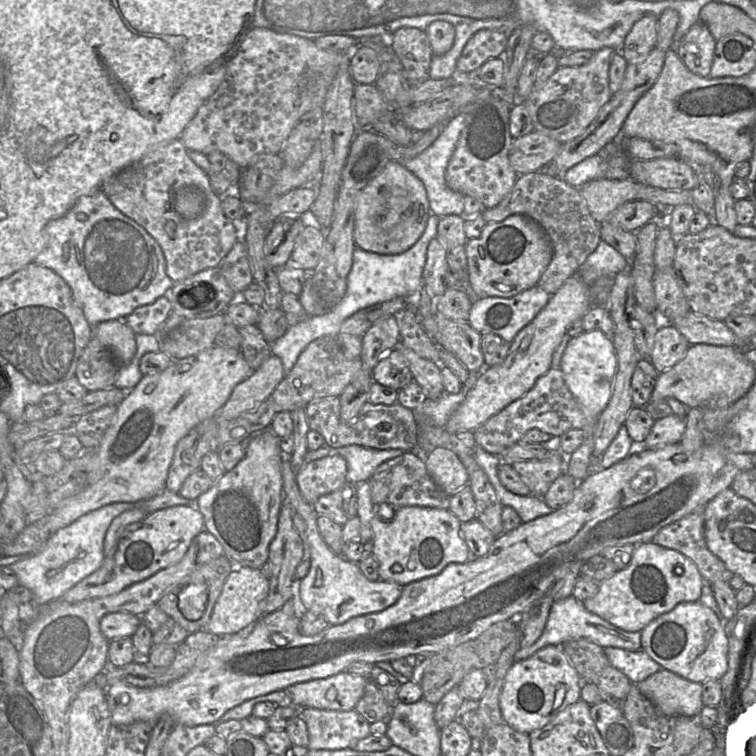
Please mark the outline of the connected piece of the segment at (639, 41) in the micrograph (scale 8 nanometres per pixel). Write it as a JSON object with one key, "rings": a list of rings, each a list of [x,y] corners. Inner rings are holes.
{"rings":[[[644,16],[628,33],[621,54],[628,64],[638,63],[656,47],[658,18]]]}

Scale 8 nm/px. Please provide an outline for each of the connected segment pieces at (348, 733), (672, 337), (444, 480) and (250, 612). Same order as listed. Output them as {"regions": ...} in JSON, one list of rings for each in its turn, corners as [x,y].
{"regions":[[[[300,709],[308,728],[308,750],[354,749],[357,742],[370,735],[371,724],[354,709]]],[[[662,322],[655,335],[649,360],[661,373],[682,360],[689,346],[688,340],[673,324]]],[[[432,448],[428,453],[425,465],[437,486],[450,496],[469,485],[468,470],[456,453],[448,448]]],[[[235,566],[214,606],[210,621],[203,630],[220,637],[249,630],[263,616],[263,605],[268,597],[269,589],[270,580],[261,573],[260,569]]]]}

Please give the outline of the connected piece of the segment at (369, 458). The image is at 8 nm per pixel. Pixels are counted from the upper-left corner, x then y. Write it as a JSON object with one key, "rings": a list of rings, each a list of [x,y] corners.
{"rings":[[[352,444],[334,448],[330,455],[339,454],[347,462],[347,481],[368,481],[383,462],[398,457],[407,451],[401,449],[373,449]]]}

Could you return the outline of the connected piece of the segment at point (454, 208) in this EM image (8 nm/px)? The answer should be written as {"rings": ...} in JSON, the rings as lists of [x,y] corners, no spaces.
{"rings":[[[459,113],[444,124],[439,137],[426,150],[414,158],[397,161],[423,182],[429,200],[430,212],[439,218],[445,215],[464,215],[465,195],[450,189],[445,180],[448,163],[456,149],[464,124],[465,114]]]}

